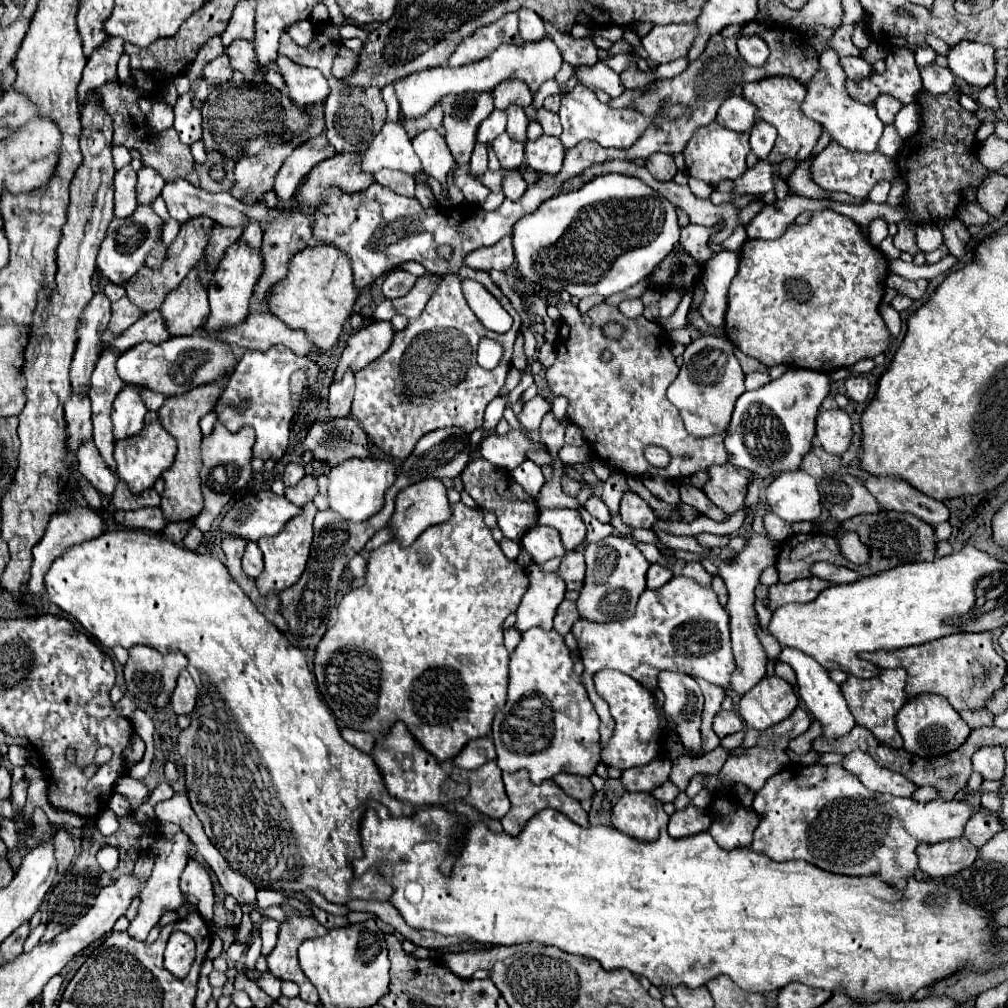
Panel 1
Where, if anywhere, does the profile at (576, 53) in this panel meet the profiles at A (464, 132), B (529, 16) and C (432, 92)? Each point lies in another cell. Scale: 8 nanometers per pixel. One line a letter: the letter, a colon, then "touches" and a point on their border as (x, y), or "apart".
A: apart
B: touches (544, 27)
C: touches (556, 46)

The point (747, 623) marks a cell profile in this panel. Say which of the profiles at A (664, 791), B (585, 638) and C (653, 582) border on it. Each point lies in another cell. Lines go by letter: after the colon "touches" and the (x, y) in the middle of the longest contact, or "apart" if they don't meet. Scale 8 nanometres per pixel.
A: apart
B: touches (731, 645)
C: apart

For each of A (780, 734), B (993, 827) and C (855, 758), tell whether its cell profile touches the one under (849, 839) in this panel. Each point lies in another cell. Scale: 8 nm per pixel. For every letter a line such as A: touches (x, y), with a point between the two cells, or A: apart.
A: touches (771, 777)
B: touches (969, 819)
C: touches (871, 789)

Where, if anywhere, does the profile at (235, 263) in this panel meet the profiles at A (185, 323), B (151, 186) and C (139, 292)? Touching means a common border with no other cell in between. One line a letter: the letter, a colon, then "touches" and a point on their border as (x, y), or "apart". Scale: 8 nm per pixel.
A: touches (208, 303)
B: apart
C: apart

